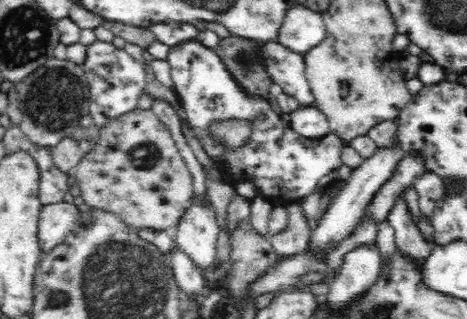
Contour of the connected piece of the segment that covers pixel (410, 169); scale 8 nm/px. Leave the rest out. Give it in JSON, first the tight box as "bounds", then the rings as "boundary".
{"bounds":[355,151,426,226],"boundary":[[[408,151],[396,165],[389,179],[378,187],[376,194],[364,208],[364,218],[360,218],[355,226],[362,226],[362,222],[386,222],[398,202],[403,200],[404,192],[425,173],[426,169],[424,151]]]}

